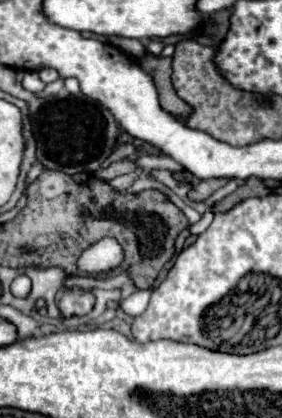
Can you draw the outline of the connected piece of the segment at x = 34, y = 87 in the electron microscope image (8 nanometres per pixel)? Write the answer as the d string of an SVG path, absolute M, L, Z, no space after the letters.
M26 71L22 85L24 85L24 89L28 89L28 91L32 91L32 93L40 93L40 91L44 91L44 87L46 87L46 83L40 81L40 77L38 77L36 71Z

